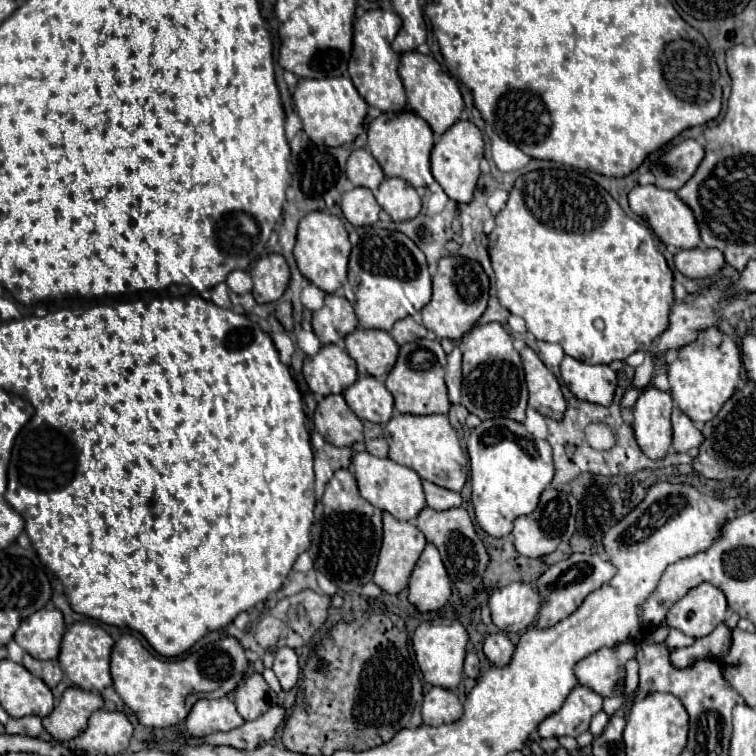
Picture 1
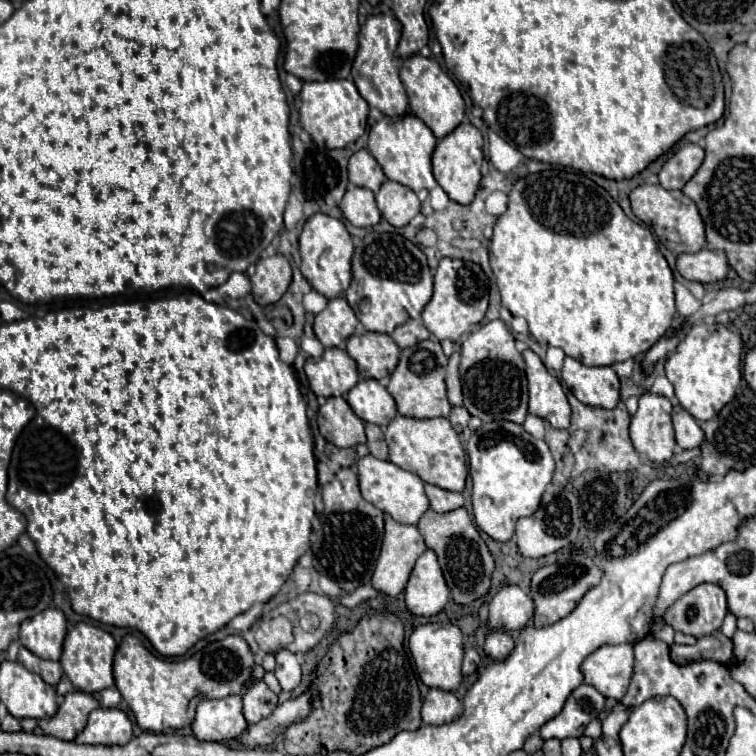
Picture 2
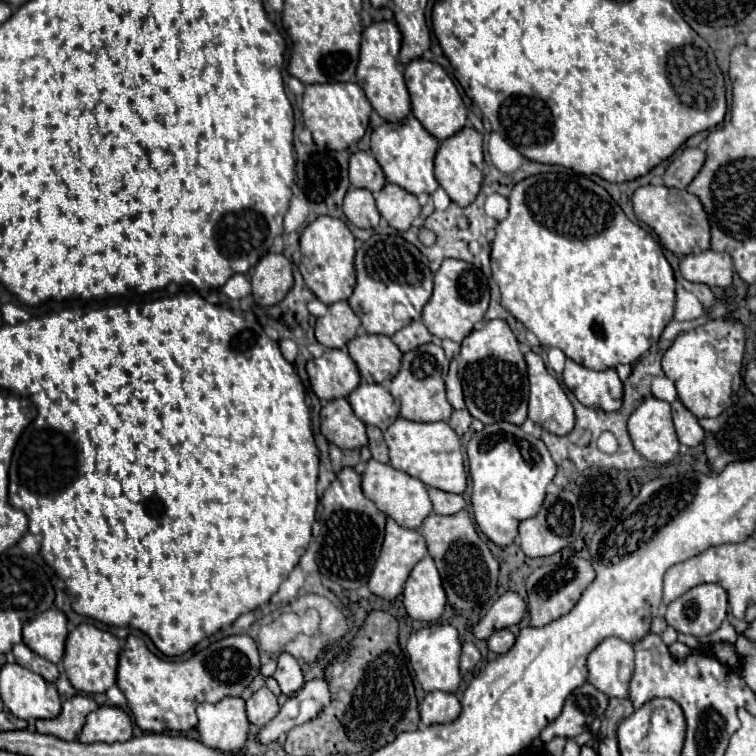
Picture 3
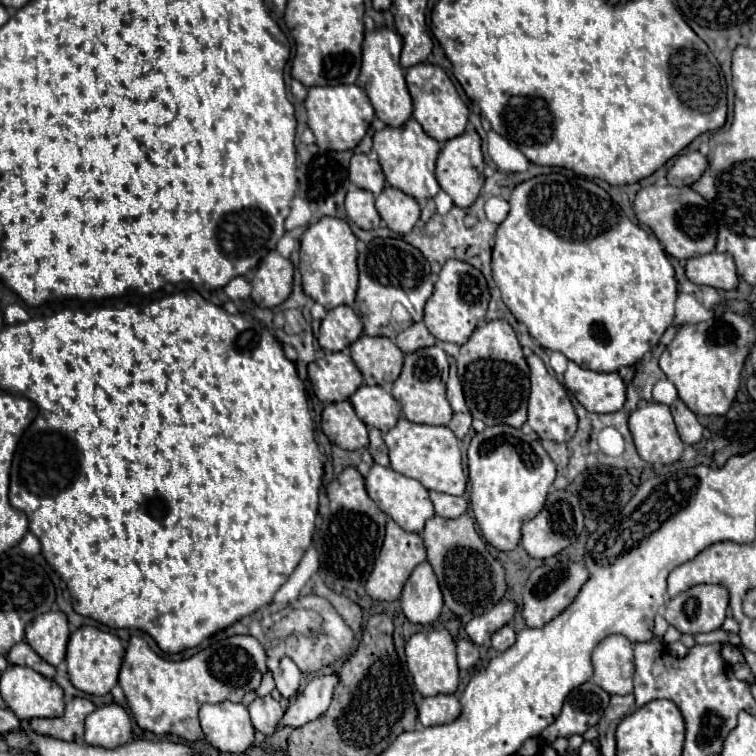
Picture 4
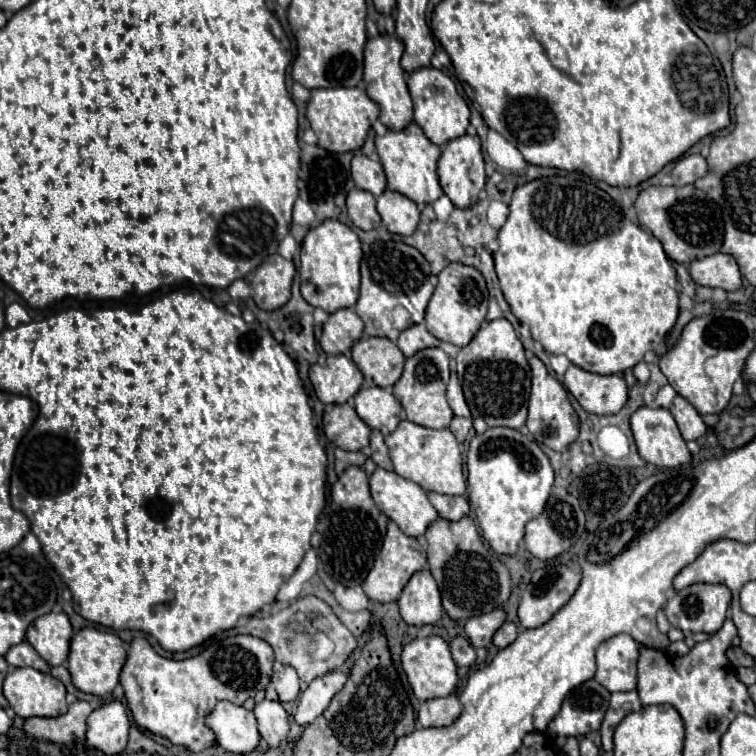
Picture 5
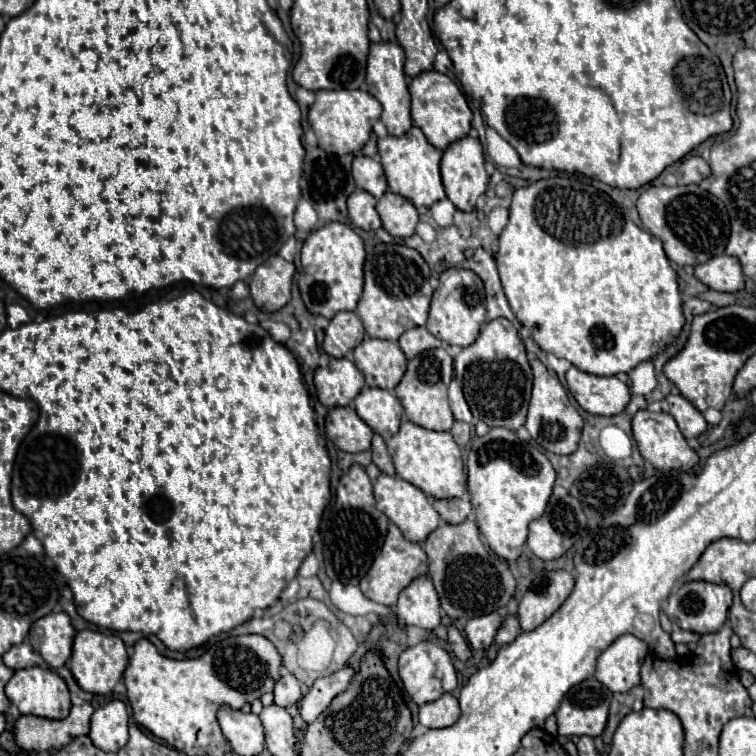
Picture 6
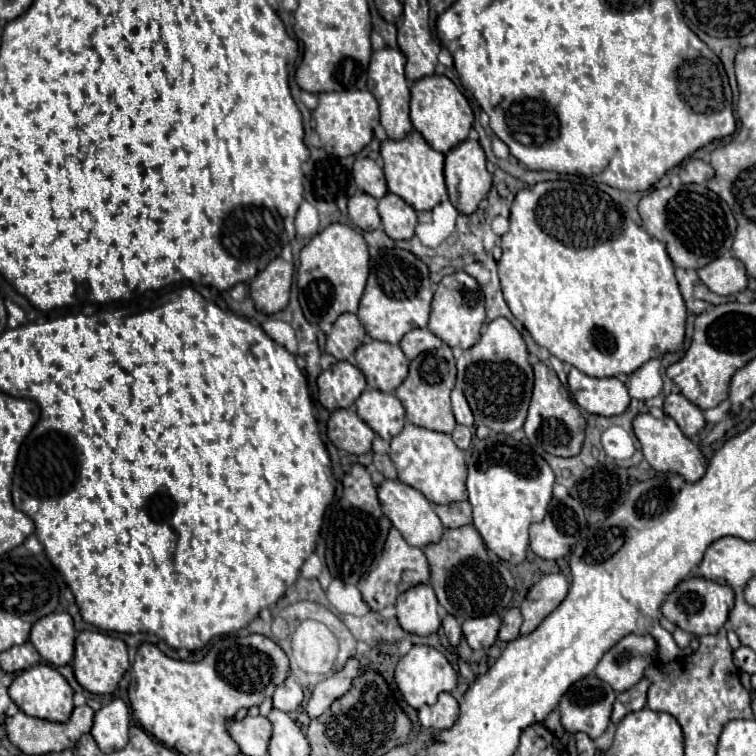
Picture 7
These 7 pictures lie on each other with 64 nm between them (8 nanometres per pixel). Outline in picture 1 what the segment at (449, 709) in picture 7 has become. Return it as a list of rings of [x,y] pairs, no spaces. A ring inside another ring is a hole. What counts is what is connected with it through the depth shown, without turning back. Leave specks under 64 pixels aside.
[[[432,688],[424,696],[422,718],[428,726],[440,726],[448,722],[456,722],[462,716],[462,704],[456,694],[446,688]]]

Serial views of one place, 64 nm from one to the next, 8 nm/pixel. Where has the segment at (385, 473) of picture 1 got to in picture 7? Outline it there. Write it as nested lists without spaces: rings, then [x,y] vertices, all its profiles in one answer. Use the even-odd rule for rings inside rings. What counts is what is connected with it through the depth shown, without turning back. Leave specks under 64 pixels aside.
[[[384,480],[378,486],[378,500],[380,500],[380,508],[382,512],[390,518],[390,522],[400,530],[400,534],[404,536],[404,540],[412,546],[426,546],[432,540],[440,540],[444,526],[440,522],[440,518],[436,516],[432,504],[424,498],[424,494],[400,480]]]

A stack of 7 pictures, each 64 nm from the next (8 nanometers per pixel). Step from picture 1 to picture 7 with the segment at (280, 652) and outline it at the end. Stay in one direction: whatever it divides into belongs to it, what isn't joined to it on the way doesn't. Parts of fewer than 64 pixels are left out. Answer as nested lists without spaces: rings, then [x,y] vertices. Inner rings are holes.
[[[288,676],[274,692],[274,708],[282,710],[282,712],[294,712],[300,708],[302,700],[304,700],[304,694],[302,694],[302,688],[300,684]]]

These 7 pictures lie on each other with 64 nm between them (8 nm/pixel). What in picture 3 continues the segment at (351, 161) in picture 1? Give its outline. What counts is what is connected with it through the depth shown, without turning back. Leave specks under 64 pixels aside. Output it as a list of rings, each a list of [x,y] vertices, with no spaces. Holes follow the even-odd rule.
[[[362,150],[350,156],[350,184],[366,188],[372,194],[380,192],[380,188],[386,184],[386,178],[374,156]]]

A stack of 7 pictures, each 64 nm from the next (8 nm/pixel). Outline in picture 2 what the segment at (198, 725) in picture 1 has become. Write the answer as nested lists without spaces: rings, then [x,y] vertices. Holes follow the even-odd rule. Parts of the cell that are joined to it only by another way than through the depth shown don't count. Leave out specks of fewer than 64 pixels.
[[[226,696],[220,700],[200,700],[192,722],[192,732],[198,740],[220,742],[236,732],[244,732],[248,722],[240,712],[240,696]]]

